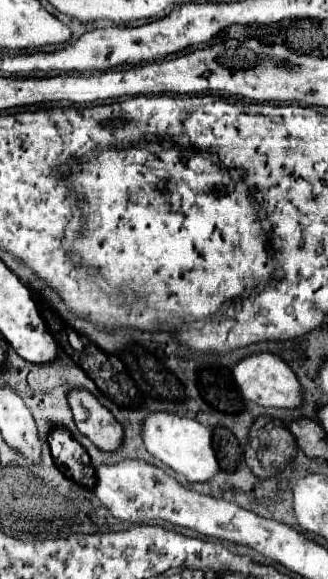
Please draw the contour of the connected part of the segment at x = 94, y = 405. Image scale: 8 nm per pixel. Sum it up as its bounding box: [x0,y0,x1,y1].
[67,390,123,452]

